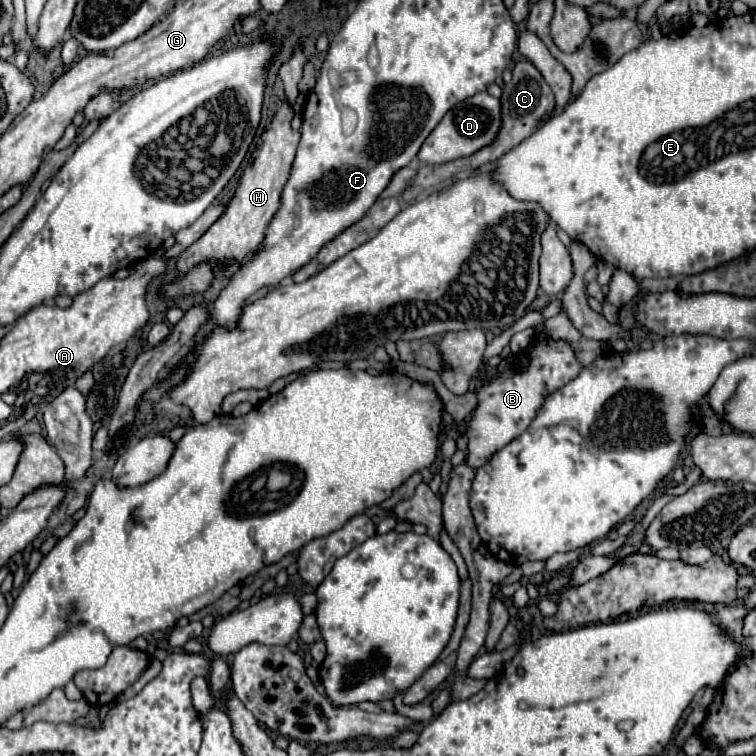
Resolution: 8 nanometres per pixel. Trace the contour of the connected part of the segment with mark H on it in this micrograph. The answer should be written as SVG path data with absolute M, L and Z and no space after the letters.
M280 102L270 128L262 134L260 142L256 144L252 162L244 170L240 186L234 194L230 206L226 208L224 216L218 222L214 222L198 242L194 242L188 250L184 250L180 254L180 258L176 262L178 276L184 276L188 270L192 270L194 266L198 266L202 262L212 262L212 264L220 264L220 266L228 266L232 262L244 262L244 258L248 254L252 254L252 250L256 250L256 246L262 242L272 216L280 208L280 194L290 176L290 166L294 162L294 154L296 154L296 148L300 142L300 132L292 130L292 126L290 126L292 116L294 116L294 112L292 112L290 104Z

